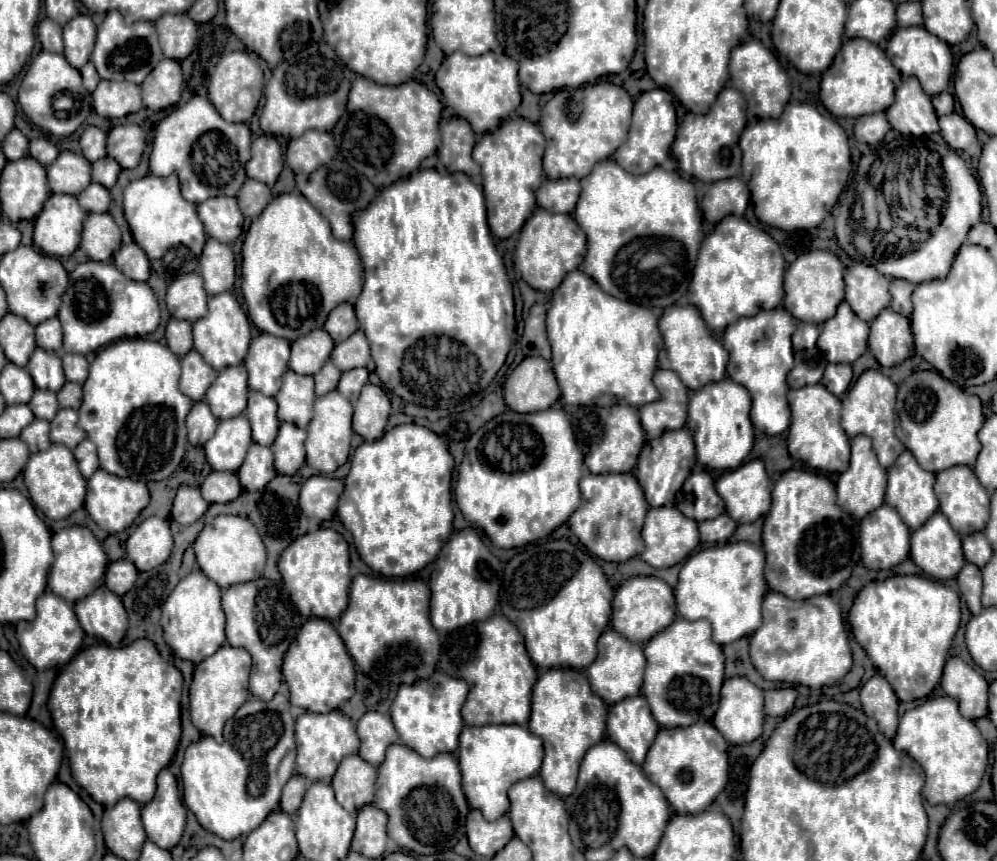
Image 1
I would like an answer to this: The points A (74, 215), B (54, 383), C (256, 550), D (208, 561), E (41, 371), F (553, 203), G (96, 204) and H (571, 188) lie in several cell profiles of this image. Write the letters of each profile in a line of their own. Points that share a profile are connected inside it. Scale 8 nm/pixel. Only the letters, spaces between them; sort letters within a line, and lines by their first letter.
A
B E
C D
F H
G

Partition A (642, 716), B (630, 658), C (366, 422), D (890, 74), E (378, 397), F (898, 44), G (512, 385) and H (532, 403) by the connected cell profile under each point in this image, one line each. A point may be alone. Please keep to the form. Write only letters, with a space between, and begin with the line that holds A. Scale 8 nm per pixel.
A
B
C E
D
F
G H

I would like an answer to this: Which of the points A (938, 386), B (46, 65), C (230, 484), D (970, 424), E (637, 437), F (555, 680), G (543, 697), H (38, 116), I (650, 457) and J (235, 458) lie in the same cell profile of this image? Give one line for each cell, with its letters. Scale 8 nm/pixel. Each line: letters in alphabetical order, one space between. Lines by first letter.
A D
B H
C
E
F G
I
J

